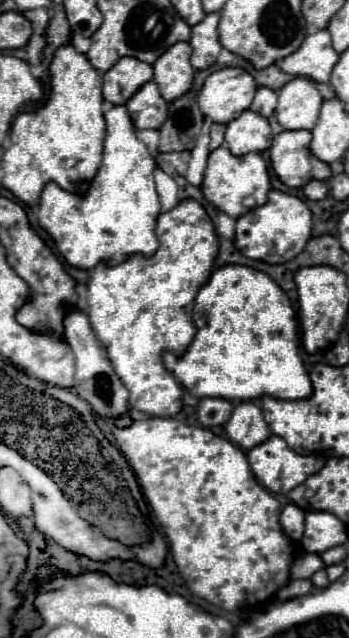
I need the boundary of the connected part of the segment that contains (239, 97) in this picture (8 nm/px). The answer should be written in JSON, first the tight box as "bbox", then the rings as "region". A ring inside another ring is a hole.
{"bbox":[197,67,257,125],"region":[[[225,67],[211,73],[197,97],[199,109],[215,123],[227,125],[249,109],[257,91],[253,77],[239,67]]]}

